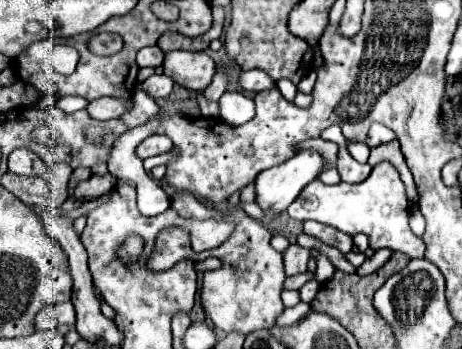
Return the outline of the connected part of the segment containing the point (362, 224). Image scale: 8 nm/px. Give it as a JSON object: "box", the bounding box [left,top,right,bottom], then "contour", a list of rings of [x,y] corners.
{"box":[288,162,424,258],"contour":[[[380,162],[378,166],[372,168],[370,176],[360,182],[360,184],[336,184],[336,186],[326,186],[318,178],[304,186],[304,190],[298,194],[298,198],[288,206],[288,216],[300,222],[314,220],[328,224],[344,234],[366,234],[370,238],[370,248],[380,250],[398,250],[408,254],[410,258],[424,258],[424,242],[418,238],[410,226],[408,226],[408,198],[404,184],[400,180],[398,170],[390,162]]]}

